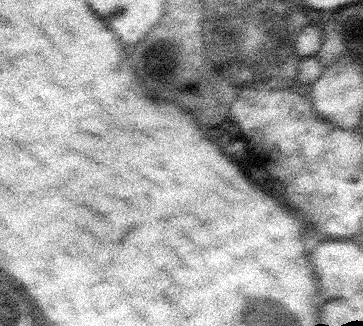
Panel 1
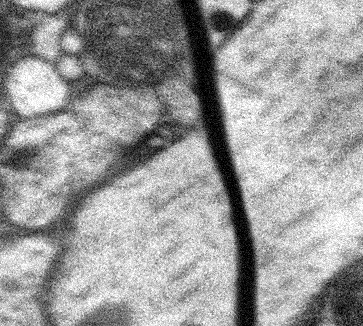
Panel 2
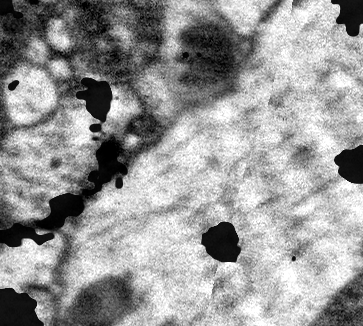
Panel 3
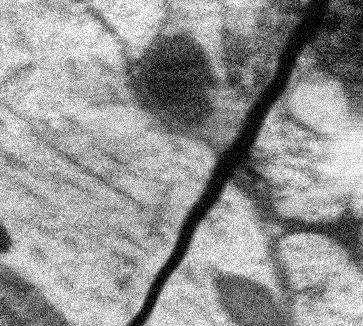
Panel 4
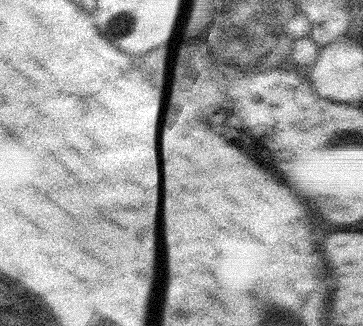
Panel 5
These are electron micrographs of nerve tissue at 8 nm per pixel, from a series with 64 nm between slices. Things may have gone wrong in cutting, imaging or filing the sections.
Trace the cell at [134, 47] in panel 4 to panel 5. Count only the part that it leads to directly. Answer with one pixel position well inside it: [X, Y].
[137, 10]

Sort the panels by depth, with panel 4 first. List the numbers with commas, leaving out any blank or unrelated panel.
4, 3, 1, 2, 5

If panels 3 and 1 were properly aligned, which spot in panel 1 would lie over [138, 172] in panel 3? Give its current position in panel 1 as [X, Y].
[227, 183]

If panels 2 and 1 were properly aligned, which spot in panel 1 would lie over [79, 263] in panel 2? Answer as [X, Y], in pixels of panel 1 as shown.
[299, 268]

